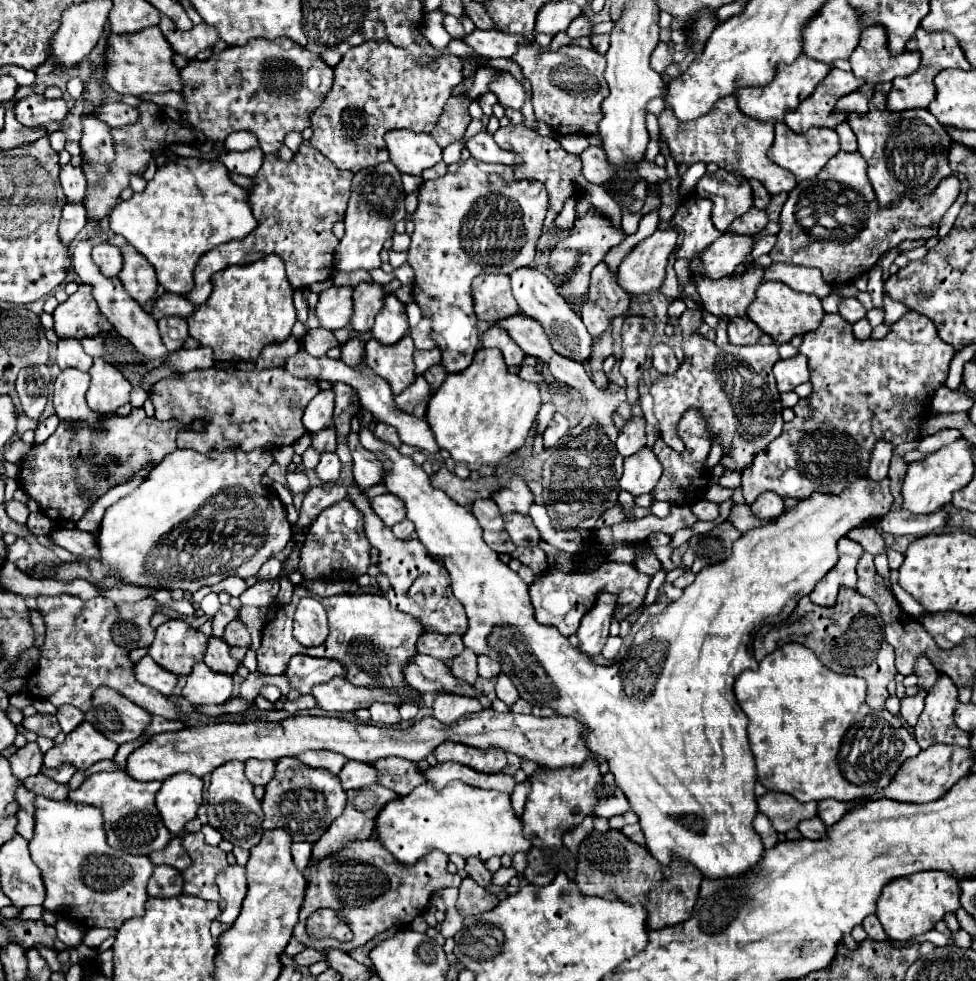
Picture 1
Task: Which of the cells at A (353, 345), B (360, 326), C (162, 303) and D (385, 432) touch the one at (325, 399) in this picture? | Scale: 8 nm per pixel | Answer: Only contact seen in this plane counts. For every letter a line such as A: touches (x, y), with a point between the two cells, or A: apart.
A: apart
B: apart
C: apart
D: apart

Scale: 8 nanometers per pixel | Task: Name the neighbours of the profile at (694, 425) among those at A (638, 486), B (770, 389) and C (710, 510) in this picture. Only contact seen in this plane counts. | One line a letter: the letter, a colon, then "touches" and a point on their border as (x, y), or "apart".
A: touches (661, 468)
B: touches (679, 434)
C: touches (696, 501)

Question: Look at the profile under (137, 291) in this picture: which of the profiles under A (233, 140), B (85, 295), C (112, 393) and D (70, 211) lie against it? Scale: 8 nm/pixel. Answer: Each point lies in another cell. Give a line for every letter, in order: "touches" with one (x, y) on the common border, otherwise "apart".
A: apart
B: apart
C: apart
D: apart

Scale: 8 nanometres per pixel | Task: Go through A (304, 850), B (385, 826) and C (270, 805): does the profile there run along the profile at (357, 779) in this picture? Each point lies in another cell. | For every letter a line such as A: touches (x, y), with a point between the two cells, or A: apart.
A: apart
B: apart
C: touches (340, 783)

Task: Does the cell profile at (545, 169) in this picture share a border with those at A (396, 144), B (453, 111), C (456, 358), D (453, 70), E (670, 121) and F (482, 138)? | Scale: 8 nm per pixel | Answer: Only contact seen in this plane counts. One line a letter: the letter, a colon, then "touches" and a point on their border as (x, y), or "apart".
A: apart
B: apart
C: touches (532, 180)
D: apart
E: apart
F: touches (506, 151)

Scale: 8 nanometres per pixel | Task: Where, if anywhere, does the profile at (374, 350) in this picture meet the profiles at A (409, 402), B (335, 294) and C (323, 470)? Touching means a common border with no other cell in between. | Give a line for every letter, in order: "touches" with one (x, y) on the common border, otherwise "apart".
A: touches (407, 386)
B: apart
C: apart

